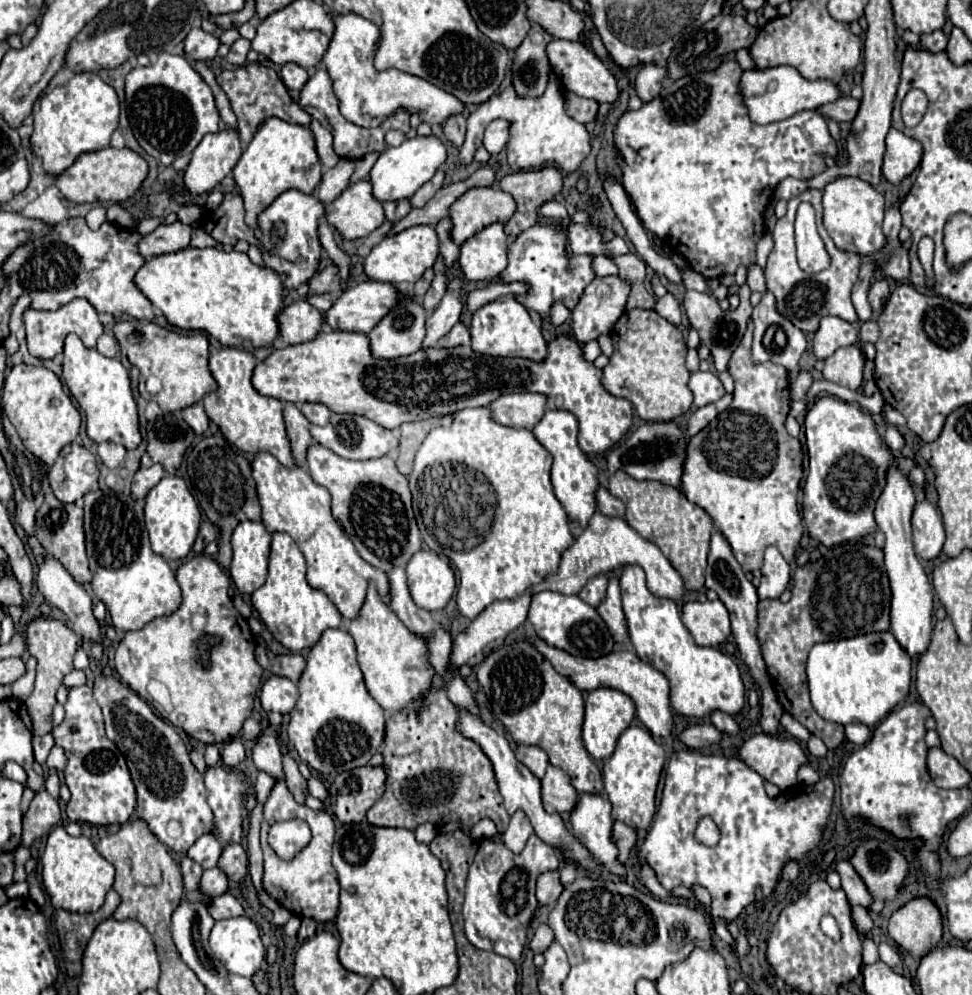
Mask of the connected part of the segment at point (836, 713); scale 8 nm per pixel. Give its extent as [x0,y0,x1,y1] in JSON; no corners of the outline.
[807,632,911,728]

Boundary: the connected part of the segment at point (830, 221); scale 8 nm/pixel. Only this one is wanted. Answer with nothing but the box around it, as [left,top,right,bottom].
[823,178,887,256]

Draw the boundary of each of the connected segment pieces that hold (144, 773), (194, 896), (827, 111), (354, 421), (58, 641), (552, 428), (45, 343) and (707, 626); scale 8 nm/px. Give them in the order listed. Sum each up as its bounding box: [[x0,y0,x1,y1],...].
[[95,676,213,852],[181,856,203,902],[819,96,861,122],[311,414,399,460],[25,620,79,736],[533,410,599,526],[23,300,103,358],[681,600,731,646]]

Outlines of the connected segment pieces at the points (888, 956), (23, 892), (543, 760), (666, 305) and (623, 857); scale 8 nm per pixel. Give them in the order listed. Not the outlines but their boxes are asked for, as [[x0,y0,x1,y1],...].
[[878,942,903,974],[7,882,29,898],[517,746,549,778],[655,292,681,326],[613,822,637,864]]

